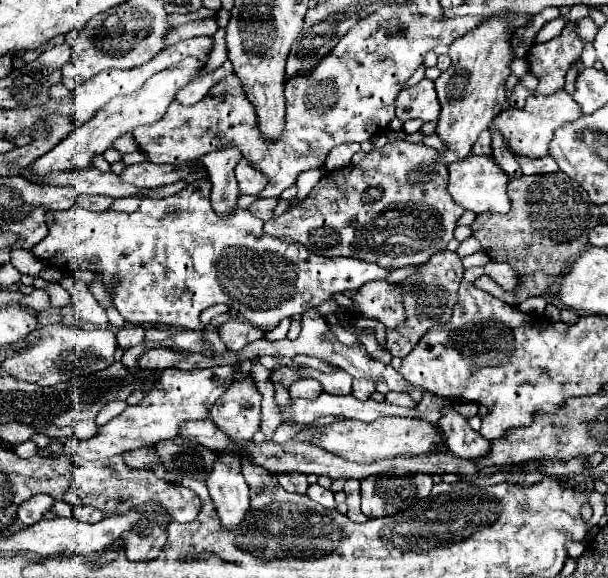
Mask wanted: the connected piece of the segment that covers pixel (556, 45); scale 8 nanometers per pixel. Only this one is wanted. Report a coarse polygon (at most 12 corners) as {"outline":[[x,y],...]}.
{"outline":[[569,22],[549,42],[529,48],[537,94],[563,90],[583,42]]}

